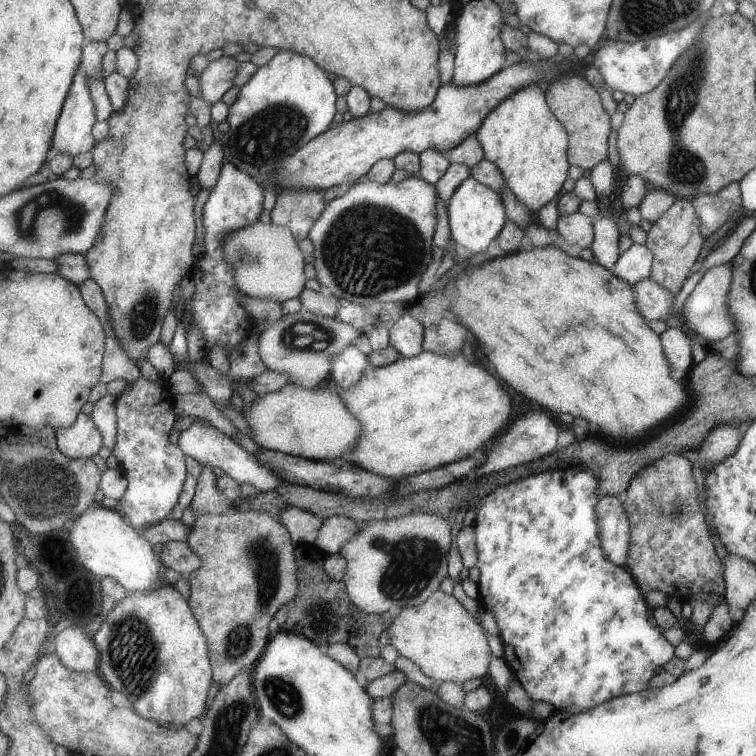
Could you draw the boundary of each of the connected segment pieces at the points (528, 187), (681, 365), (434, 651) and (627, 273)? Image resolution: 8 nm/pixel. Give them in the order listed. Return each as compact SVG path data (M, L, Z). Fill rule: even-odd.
M537 85L522 88L522 90L514 92L512 96L508 96L508 100L502 100L488 114L479 131L475 133L484 150L484 158L499 165L505 185L514 192L528 210L538 212L560 194L568 177L568 168L571 166L571 162L568 160L570 137L564 124L556 118L555 113L547 104L546 92Z
M668 326L660 336L670 368L672 370L690 370L694 362L692 350L690 350L690 338L680 330L680 326Z
M435 592L422 604L397 611L387 632L390 644L398 654L412 660L438 684L444 681L464 683L472 678L485 679L488 674L488 664L492 660L488 636L454 595Z
M633 243L612 265L612 272L632 285L650 277L652 263L652 251L645 244Z

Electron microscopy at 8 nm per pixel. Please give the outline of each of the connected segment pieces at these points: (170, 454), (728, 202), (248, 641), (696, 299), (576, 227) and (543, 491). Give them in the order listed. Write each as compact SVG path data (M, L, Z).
M140 374L135 382L128 382L124 391L117 397L116 446L111 450L112 456L116 456L118 466L122 468L129 482L124 496L119 500L122 514L128 518L132 528L139 532L142 532L142 528L148 528L170 517L170 512L178 504L186 480L186 456L176 444L170 444L168 440L168 428L172 428L174 424L175 409L172 408L170 400L166 400L170 398L170 390L166 390L162 378L152 382L148 380Z
M739 182L727 184L716 194L696 194L692 204L700 217L700 232L707 238L728 220L740 218L742 197Z
M253 510L197 516L186 541L202 562L202 566L189 576L189 604L207 637L208 648L211 649L212 668L215 669L212 682L217 682L221 687L234 679L243 668L253 667L258 662L269 643L268 622L284 604L294 600L298 592L295 545L288 529L280 520L270 513Z
M731 262L714 266L704 273L700 282L698 282L683 304L681 311L682 325L686 327L686 330L690 331L690 334L695 335L706 346L719 342L721 339L726 338L730 332L736 331L734 318L730 316L728 304L726 304L726 294L730 292L731 282Z
M578 211L568 216L559 216L557 231L561 239L560 244L565 245L565 251L570 256L578 256L581 250L595 240L594 220L582 216Z
M570 466L569 468L560 468L560 470L548 470L548 472L533 472L526 476L526 478L520 478L520 480L508 482L508 484L504 484L504 486L498 486L498 488L493 490L490 494L486 494L486 496L478 502L476 518L473 523L476 531L476 548L478 549L477 567L480 570L480 580L477 583L477 589L479 590L478 598L482 606L481 609L492 613L496 619L496 623L501 632L499 636L503 644L503 659L513 670L515 678L522 684L524 690L526 690L528 696L534 702L547 702L548 704L552 704L556 712L560 715L586 712L587 710L590 710L590 708L598 706L600 702L610 700L610 698L614 698L614 696L624 696L625 694L644 692L644 690L646 690L646 682L654 677L654 670L660 668L662 664L666 664L666 662L670 661L670 658L674 657L674 646L658 632L658 627L654 628L654 626L650 626L650 622L646 622L646 602L644 602L644 598L642 598L642 594L640 594L640 588L636 584L636 580L632 578L632 574L628 574L628 572L624 570L624 567L617 566L614 562L610 562L610 560L604 556L604 550L602 550L602 546L600 546L600 534L598 534L600 530L598 530L598 516L596 516L596 502L598 502L598 499L600 498L599 488L600 480L596 478L596 474L594 474L592 470L584 470L584 468L580 468L580 466Z

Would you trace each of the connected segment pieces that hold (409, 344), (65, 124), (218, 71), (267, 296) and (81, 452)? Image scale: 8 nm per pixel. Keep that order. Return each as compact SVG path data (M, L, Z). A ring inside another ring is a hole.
M406 312L389 326L390 345L402 357L418 356L423 351L424 329L419 319Z
M76 72L72 80L72 92L68 92L68 100L64 101L63 114L60 115L56 132L52 136L54 152L63 152L70 156L90 151L95 146L92 128L96 122L95 101L89 91L90 79L85 72Z
M224 55L218 60L210 61L210 66L200 72L200 98L213 105L235 85L238 62L232 56Z
M256 221L252 226L228 232L222 250L226 262L230 262L234 268L236 288L243 295L282 303L290 298L299 297L305 289L304 283L307 278L304 254L288 226Z
M80 412L70 428L56 431L60 452L72 459L92 458L103 447L102 434L92 417Z

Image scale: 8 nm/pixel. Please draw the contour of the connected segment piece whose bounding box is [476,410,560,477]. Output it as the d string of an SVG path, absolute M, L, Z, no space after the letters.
M536 410L536 412L530 412L530 414L526 414L523 417L517 417L508 426L508 432L504 432L500 436L500 440L493 442L493 445L489 448L490 452L487 453L486 462L476 468L476 477L492 474L508 467L526 464L545 457L558 448L556 442L559 429L555 416L546 416L543 410Z

